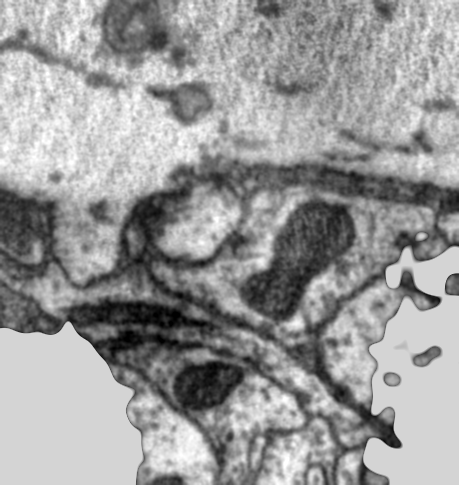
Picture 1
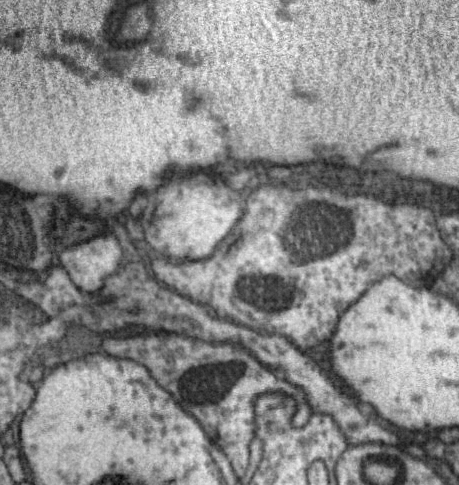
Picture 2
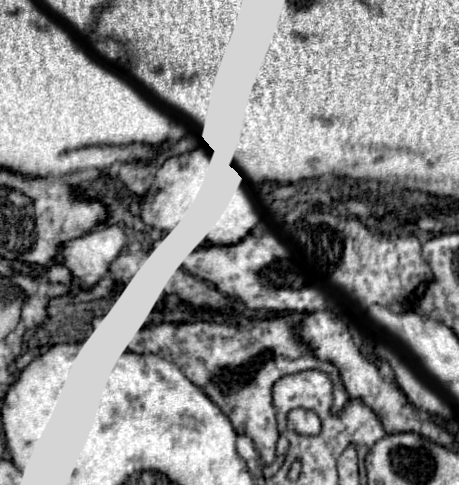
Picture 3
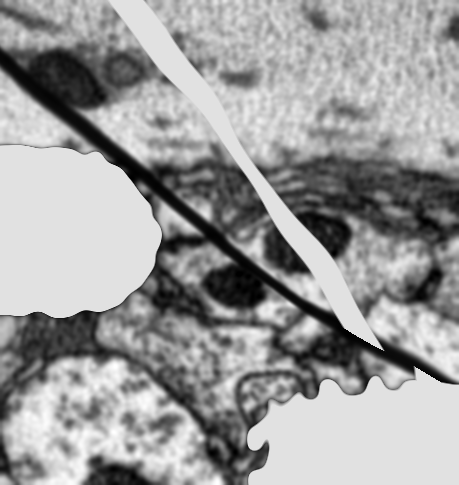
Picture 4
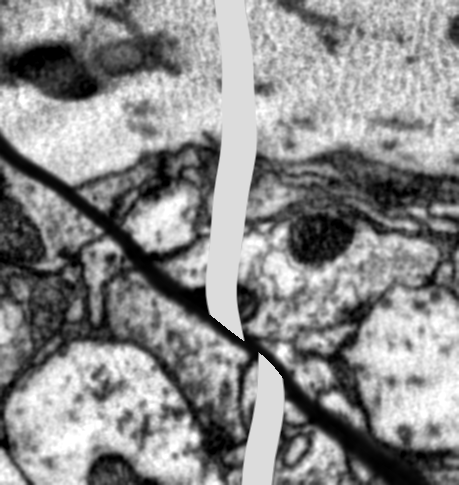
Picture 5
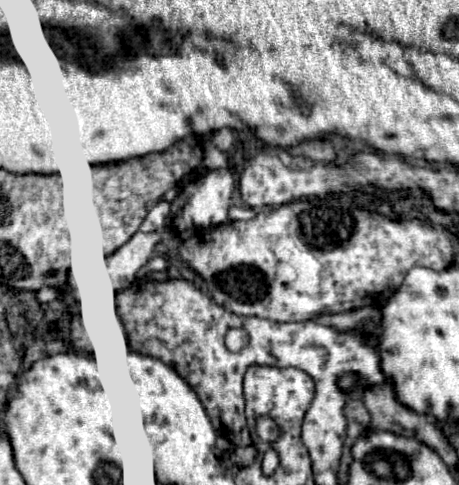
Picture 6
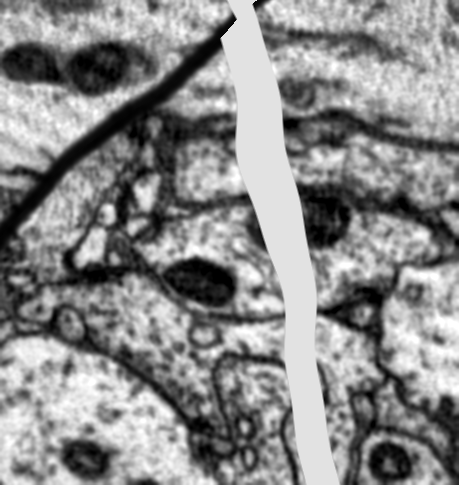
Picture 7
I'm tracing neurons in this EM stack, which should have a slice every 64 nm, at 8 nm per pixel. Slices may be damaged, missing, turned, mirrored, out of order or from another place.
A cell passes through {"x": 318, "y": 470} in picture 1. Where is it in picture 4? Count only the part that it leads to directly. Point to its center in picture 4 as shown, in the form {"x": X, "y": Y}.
{"x": 201, "y": 362}

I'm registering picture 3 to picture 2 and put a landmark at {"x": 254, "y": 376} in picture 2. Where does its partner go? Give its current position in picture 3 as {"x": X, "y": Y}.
{"x": 284, "y": 365}

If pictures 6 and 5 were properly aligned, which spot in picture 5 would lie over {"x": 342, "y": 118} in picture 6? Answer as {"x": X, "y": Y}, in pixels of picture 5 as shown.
{"x": 345, "y": 129}

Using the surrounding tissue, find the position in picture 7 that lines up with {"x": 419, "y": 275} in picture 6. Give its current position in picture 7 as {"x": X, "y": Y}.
{"x": 410, "y": 271}

